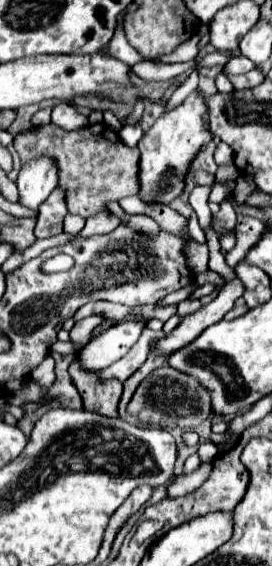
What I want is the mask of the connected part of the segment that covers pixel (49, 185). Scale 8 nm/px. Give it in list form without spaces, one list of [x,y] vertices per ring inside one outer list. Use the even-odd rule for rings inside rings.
[[[39,158],[25,164],[17,178],[19,204],[29,210],[39,210],[47,196],[57,188],[57,166],[49,158]]]

